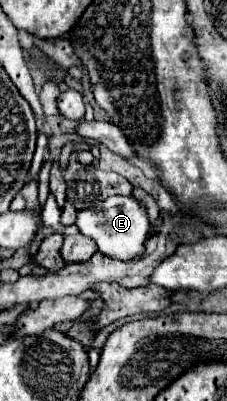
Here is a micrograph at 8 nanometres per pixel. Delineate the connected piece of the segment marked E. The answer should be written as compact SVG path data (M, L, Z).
M112 196L104 200L98 208L92 210L78 210L76 212L76 226L82 234L96 240L98 250L112 258L130 260L144 252L144 242L148 238L150 222L146 208L134 196Z

